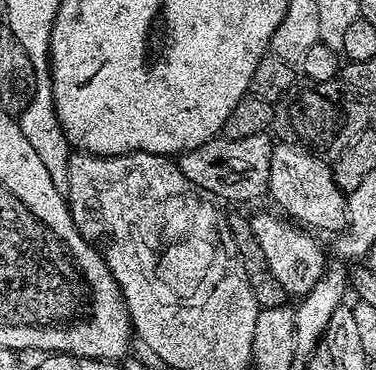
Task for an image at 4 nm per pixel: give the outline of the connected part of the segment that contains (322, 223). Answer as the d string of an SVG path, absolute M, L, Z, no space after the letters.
M293 143L274 145L270 156L268 197L279 205L277 208L287 218L314 231L319 231L318 229L341 230L346 220L347 198L344 196L343 190L335 185L331 166L323 158L315 157L300 145Z

